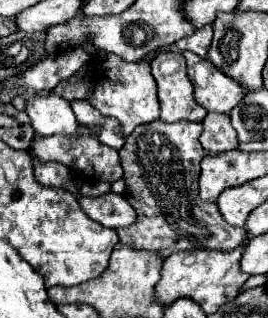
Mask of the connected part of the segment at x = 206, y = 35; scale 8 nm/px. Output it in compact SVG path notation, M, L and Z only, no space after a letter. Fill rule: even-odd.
M204 26L204 28L196 30L192 36L186 36L182 40L178 40L176 46L182 52L188 50L188 52L198 54L200 58L206 58L208 48L210 48L210 42L212 42L212 26Z

